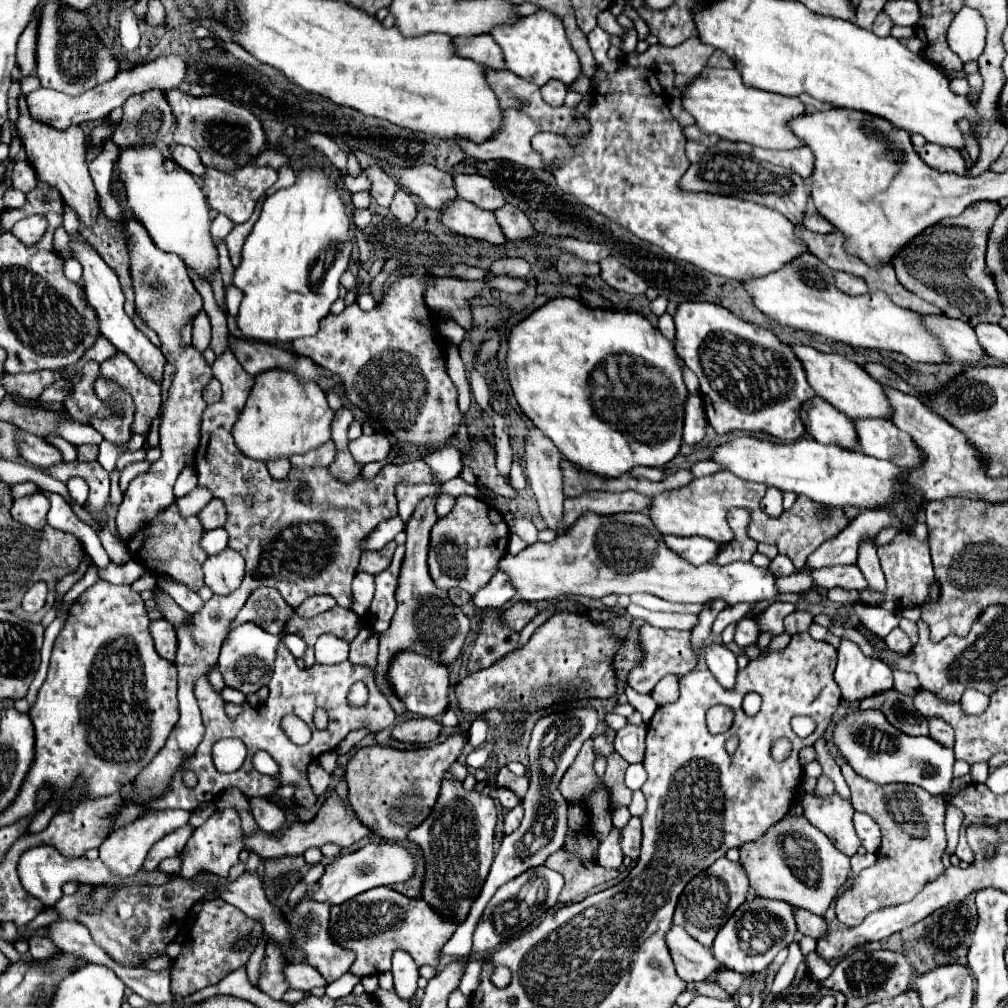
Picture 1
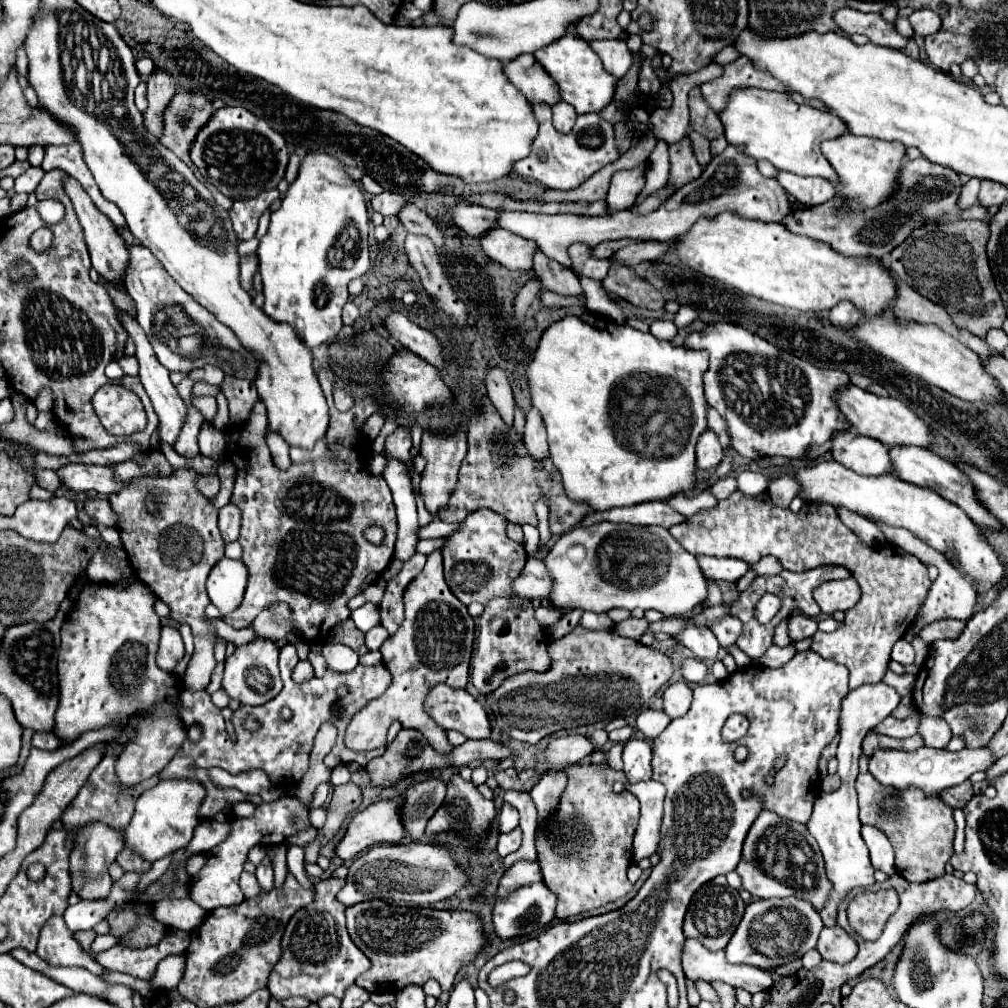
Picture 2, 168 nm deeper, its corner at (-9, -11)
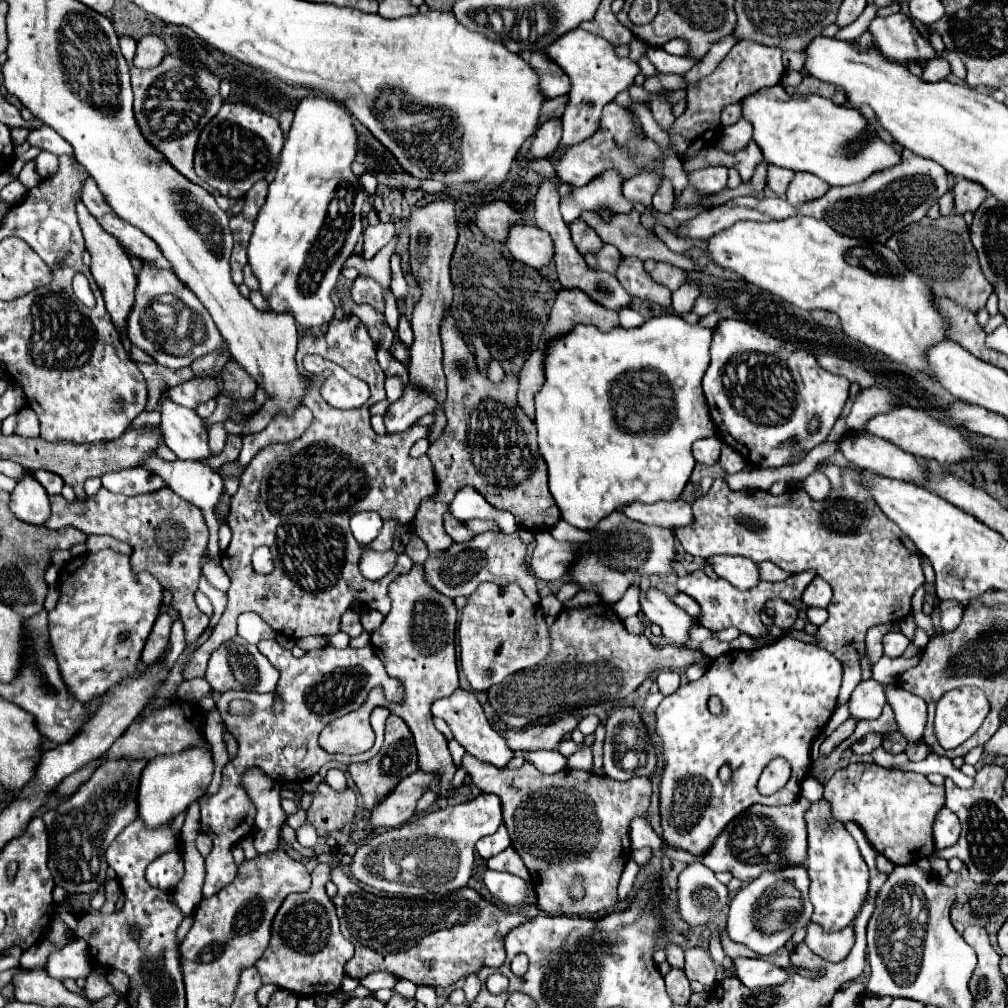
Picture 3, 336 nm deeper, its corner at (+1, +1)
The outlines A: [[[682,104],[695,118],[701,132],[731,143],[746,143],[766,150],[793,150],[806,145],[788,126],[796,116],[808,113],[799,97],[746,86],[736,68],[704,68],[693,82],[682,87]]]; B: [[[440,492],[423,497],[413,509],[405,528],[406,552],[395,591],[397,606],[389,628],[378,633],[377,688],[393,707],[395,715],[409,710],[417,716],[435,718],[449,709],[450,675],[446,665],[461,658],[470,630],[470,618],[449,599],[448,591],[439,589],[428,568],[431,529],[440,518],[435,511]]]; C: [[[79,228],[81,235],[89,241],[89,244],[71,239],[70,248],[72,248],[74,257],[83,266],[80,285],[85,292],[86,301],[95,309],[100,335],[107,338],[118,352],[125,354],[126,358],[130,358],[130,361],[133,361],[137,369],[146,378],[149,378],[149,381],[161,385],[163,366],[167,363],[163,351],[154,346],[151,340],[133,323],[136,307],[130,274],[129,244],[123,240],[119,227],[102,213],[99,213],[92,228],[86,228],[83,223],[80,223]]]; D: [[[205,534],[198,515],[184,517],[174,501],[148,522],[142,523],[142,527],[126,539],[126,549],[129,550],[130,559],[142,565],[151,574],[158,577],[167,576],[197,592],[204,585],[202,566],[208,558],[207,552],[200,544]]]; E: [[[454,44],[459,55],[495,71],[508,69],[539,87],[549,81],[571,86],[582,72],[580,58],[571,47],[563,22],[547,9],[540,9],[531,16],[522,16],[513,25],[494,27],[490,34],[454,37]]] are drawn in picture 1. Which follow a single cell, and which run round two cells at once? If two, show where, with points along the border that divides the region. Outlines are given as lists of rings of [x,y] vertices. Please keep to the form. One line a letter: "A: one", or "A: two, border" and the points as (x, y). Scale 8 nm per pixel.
A: one
B: two, border (445, 665), (407, 650), (401, 651), (390, 662), (387, 670), (389, 685), (407, 709)
C: two, border (89, 243), (117, 276), (125, 299), (124, 311), (132, 319)
D: one
E: two, border (489, 35), (500, 48), (507, 68)

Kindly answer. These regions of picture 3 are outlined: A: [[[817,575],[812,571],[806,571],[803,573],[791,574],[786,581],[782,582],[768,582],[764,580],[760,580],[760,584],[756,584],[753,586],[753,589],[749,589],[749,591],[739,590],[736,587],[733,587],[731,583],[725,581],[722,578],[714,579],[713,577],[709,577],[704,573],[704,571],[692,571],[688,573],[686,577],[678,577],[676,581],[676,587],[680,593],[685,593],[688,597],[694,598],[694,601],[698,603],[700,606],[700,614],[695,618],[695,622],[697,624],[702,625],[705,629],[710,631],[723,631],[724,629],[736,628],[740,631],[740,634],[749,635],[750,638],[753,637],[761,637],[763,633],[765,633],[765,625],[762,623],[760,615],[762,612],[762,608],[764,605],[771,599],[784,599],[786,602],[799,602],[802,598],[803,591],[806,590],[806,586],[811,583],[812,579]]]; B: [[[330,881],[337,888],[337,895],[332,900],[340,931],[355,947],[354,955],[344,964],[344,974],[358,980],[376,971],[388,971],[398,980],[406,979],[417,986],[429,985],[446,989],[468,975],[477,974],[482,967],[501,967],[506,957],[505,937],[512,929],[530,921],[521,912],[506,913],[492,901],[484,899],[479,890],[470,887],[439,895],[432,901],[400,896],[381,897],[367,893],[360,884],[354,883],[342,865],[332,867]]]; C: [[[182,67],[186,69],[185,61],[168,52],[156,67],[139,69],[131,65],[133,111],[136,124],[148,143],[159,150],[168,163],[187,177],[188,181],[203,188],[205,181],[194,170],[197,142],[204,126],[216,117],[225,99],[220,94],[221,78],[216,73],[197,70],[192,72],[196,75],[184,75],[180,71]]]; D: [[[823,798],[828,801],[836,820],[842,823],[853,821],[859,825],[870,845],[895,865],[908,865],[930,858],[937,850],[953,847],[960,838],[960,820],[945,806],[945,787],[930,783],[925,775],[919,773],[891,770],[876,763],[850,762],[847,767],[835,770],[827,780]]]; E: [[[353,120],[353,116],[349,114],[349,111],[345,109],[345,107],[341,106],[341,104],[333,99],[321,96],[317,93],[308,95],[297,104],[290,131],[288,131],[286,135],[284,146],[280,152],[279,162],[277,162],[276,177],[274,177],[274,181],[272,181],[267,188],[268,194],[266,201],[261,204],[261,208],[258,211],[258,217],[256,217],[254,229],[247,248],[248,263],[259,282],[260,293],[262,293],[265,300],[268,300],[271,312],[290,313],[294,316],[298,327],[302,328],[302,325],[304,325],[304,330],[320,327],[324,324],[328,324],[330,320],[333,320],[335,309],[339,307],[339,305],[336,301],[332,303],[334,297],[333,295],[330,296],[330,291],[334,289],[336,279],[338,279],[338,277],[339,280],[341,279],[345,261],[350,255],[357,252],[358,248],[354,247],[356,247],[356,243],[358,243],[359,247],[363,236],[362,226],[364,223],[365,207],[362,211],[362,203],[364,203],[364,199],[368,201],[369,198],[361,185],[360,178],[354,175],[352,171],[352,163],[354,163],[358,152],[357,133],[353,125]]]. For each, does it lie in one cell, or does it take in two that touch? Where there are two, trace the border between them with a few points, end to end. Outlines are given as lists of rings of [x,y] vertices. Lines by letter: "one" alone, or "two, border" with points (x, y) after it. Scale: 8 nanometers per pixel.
A: one
B: one
C: one
D: two, border (944, 805), (935, 815), (931, 827), (933, 847), (936, 850)
E: one

